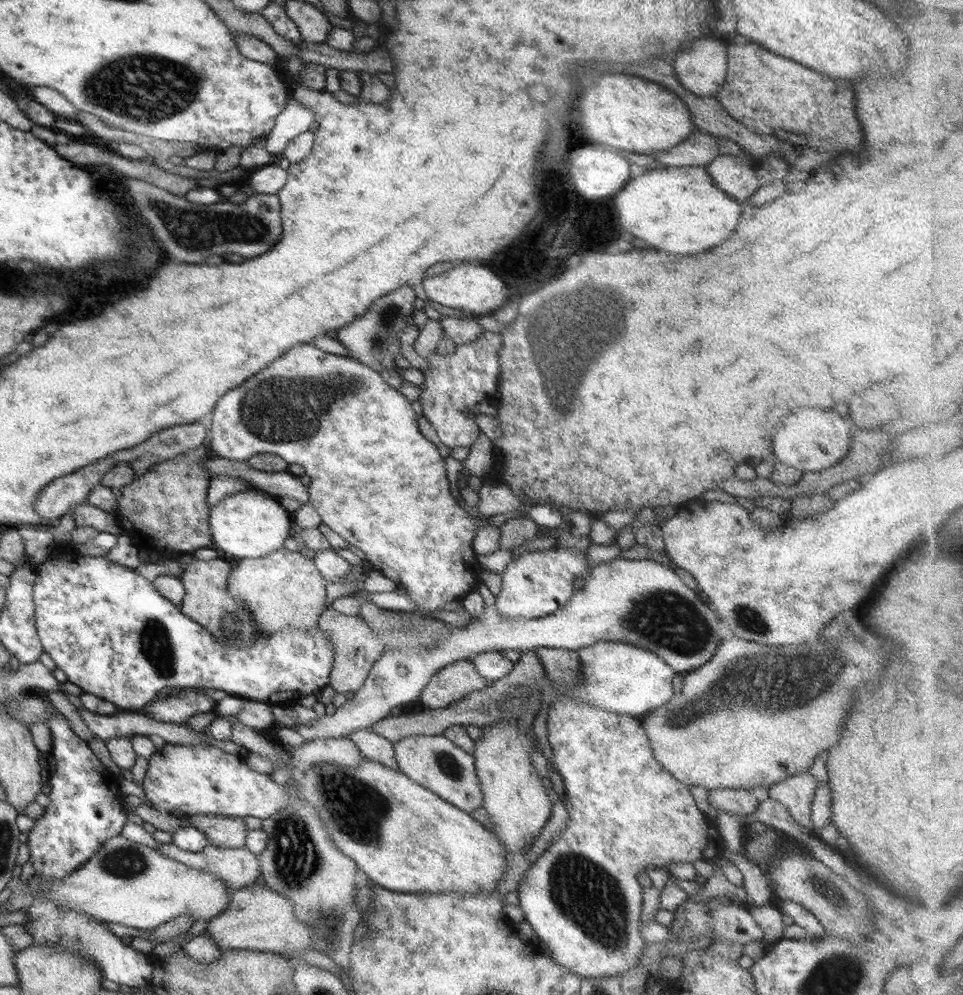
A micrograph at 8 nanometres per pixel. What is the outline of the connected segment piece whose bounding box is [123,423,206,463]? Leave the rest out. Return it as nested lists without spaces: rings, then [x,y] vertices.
[[[200,423],[167,427],[152,434],[146,442],[134,446],[123,454],[129,462],[140,460],[144,455],[153,454],[162,462],[170,461],[184,453],[194,452],[205,445],[206,426]]]

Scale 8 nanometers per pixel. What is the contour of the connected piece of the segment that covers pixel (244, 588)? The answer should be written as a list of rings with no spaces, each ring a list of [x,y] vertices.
[[[282,547],[262,558],[233,561],[228,576],[228,594],[251,616],[255,636],[283,630],[309,630],[319,624],[326,604],[326,582],[311,558]]]

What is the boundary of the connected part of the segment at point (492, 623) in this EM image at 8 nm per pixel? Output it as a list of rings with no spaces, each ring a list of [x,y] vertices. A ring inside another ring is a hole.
[[[617,558],[596,565],[591,572],[592,574],[586,579],[584,589],[575,591],[564,606],[552,614],[534,619],[519,620],[502,616],[495,607],[495,596],[486,587],[486,584],[480,584],[477,592],[481,594],[487,604],[480,619],[471,620],[466,629],[451,626],[451,630],[447,630],[447,634],[443,634],[443,638],[437,642],[429,642],[429,644],[424,645],[409,644],[409,646],[399,646],[394,650],[386,650],[370,669],[364,686],[355,691],[352,699],[348,699],[340,707],[335,707],[333,713],[317,717],[314,724],[296,725],[294,730],[304,740],[310,742],[317,738],[348,737],[351,732],[356,730],[369,729],[376,722],[388,717],[392,708],[417,700],[427,683],[441,668],[459,660],[469,660],[474,655],[485,652],[518,650],[518,652],[523,653],[546,647],[577,651],[600,641],[620,641],[654,652],[677,673],[696,670],[715,655],[718,645],[722,641],[719,631],[722,626],[721,621],[700,593],[690,589],[668,565],[651,560],[626,561]]]

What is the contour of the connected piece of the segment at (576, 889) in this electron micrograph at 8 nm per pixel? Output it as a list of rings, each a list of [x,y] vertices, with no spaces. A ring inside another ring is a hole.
[[[564,699],[563,701],[556,701],[549,710],[547,714],[547,724],[548,728],[548,740],[550,742],[550,746],[552,748],[552,752],[554,755],[554,759],[556,761],[556,765],[558,767],[559,774],[564,783],[565,790],[565,808],[567,809],[568,817],[567,827],[562,831],[562,835],[560,837],[556,837],[556,839],[550,843],[550,847],[544,851],[544,853],[537,859],[537,861],[526,871],[524,874],[524,879],[522,879],[522,883],[520,883],[520,887],[518,887],[518,896],[520,901],[520,909],[524,912],[524,916],[526,917],[525,922],[528,925],[532,926],[534,929],[534,933],[538,935],[538,939],[540,939],[540,948],[546,947],[546,950],[550,951],[548,955],[556,964],[562,966],[562,968],[566,970],[570,970],[570,972],[575,973],[581,979],[600,979],[605,977],[616,977],[618,975],[622,975],[622,973],[626,971],[630,971],[630,968],[636,969],[637,962],[639,962],[640,958],[642,958],[642,952],[644,950],[644,939],[640,934],[640,924],[641,924],[641,911],[643,908],[643,887],[636,880],[636,875],[640,874],[640,872],[646,872],[646,870],[650,870],[650,868],[665,868],[668,870],[669,865],[672,862],[690,862],[693,864],[694,861],[697,860],[706,860],[711,862],[714,858],[720,856],[720,851],[724,846],[722,837],[718,832],[717,826],[715,825],[713,819],[703,813],[698,807],[693,794],[689,791],[685,784],[682,784],[677,778],[674,778],[656,759],[647,735],[647,732],[644,730],[642,723],[639,718],[633,717],[630,715],[621,715],[612,711],[607,711],[606,709],[599,709],[594,705],[588,705],[583,702],[573,701],[572,699]]]

